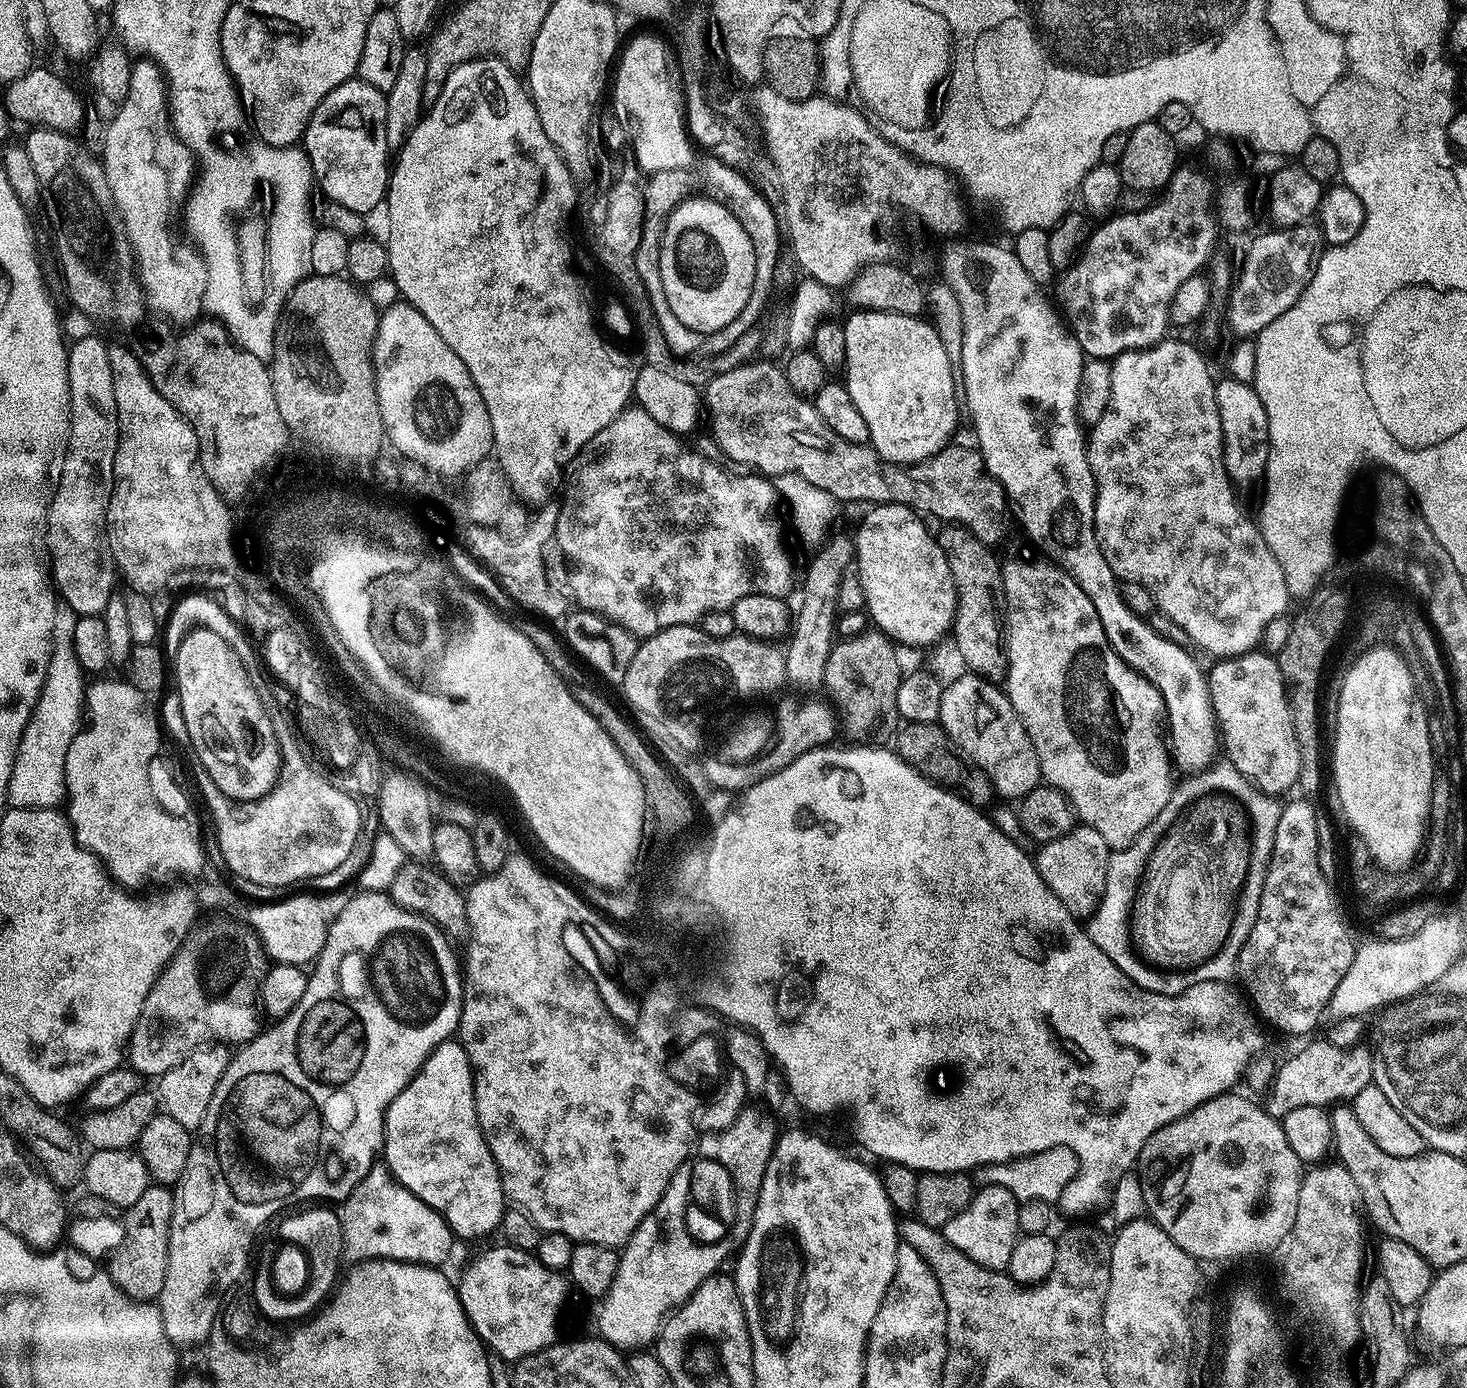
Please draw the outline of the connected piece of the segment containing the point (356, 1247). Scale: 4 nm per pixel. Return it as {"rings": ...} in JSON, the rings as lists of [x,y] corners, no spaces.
{"rings":[[[383,1162],[372,1168],[338,1204],[340,1243],[346,1261],[403,1261],[406,1264],[444,1266],[454,1237],[440,1213],[433,1211],[393,1179]]]}

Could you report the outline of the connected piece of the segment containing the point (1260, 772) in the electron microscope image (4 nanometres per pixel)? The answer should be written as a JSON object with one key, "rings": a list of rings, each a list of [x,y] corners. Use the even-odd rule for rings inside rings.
{"rings":[[[1263,650],[1243,652],[1241,656],[1217,659],[1206,675],[1210,702],[1222,737],[1223,755],[1245,781],[1254,785],[1255,791],[1262,792],[1265,796],[1279,797],[1279,792],[1286,791],[1300,778],[1300,747],[1294,734],[1292,711],[1288,705],[1288,689],[1284,683],[1279,659],[1269,656]]]}

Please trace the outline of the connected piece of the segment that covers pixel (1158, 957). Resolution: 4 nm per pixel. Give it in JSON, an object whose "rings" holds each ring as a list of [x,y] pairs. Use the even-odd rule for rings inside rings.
{"rings":[[[1212,794],[1207,798],[1209,798],[1209,800],[1204,800],[1206,798],[1197,799],[1195,803],[1183,813],[1180,819],[1176,821],[1176,824],[1160,839],[1160,843],[1157,844],[1156,849],[1152,851],[1151,858],[1148,859],[1147,868],[1144,869],[1142,887],[1138,893],[1138,911],[1134,916],[1134,932],[1135,935],[1137,932],[1140,937],[1138,937],[1137,940],[1135,937],[1134,944],[1138,949],[1139,955],[1143,957],[1149,965],[1155,966],[1160,970],[1193,969],[1196,965],[1206,963],[1211,956],[1218,954],[1220,948],[1226,943],[1227,936],[1230,934],[1231,920],[1236,910],[1236,900],[1240,896],[1240,889],[1248,874],[1250,828],[1246,823],[1246,816],[1242,811],[1241,805],[1220,794]]]}

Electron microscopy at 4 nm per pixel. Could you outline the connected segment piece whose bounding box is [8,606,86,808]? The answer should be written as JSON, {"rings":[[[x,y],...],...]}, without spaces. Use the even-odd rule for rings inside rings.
{"rings":[[[67,606],[57,607],[54,614],[52,657],[46,670],[46,682],[22,734],[22,742],[14,758],[14,770],[10,770],[8,802],[11,807],[56,808],[59,800],[61,803],[65,799],[66,750],[81,727],[82,701],[86,695],[86,676],[72,649],[72,635],[77,619],[76,613]]]}

